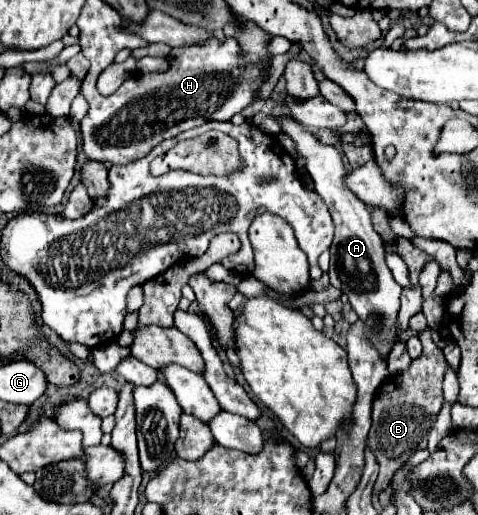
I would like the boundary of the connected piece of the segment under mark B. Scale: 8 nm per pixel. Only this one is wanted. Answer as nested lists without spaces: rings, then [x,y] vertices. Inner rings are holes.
[[[430,327],[420,331],[418,337],[424,345],[420,359],[414,359],[412,365],[402,375],[386,377],[380,389],[376,389],[376,397],[372,403],[372,427],[368,433],[368,447],[372,449],[380,465],[380,473],[374,485],[376,495],[380,495],[388,487],[396,469],[400,469],[416,449],[426,447],[428,433],[444,401],[442,399],[442,377],[444,377],[448,363],[442,355],[442,349],[432,341]]]

